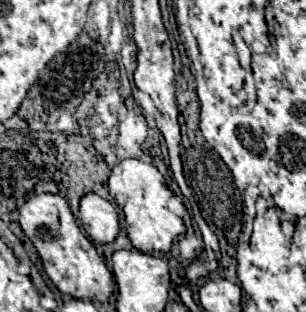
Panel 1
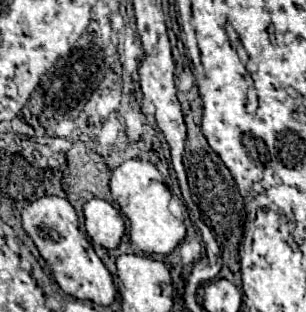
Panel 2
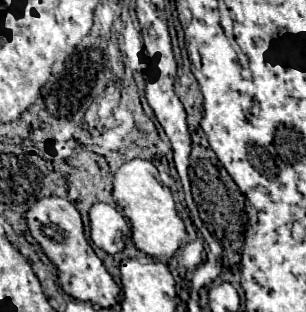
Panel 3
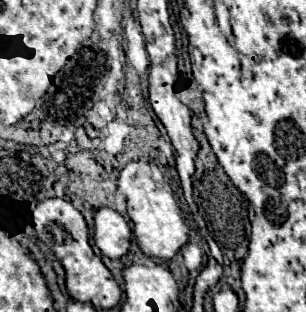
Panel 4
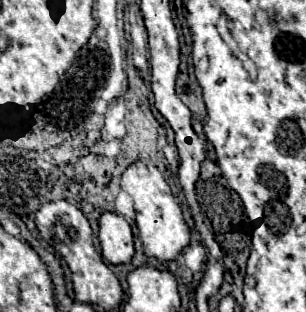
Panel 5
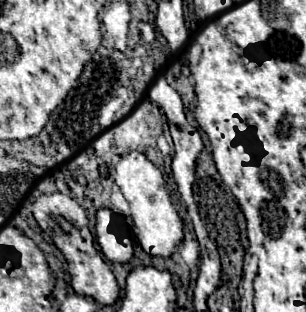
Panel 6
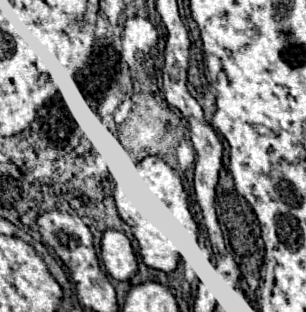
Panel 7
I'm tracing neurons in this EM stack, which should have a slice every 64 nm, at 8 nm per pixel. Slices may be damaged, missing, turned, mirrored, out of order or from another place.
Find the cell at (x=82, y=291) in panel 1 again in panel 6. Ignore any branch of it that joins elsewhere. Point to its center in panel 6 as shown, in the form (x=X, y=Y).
(x=62, y=219)

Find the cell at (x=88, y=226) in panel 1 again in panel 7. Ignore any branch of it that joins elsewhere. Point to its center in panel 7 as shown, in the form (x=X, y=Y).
(x=118, y=255)

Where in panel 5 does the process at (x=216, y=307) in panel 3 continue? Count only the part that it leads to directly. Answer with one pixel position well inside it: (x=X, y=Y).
(x=226, y=307)

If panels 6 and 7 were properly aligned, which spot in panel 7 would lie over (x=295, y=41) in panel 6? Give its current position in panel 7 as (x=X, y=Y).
(x=305, y=43)

